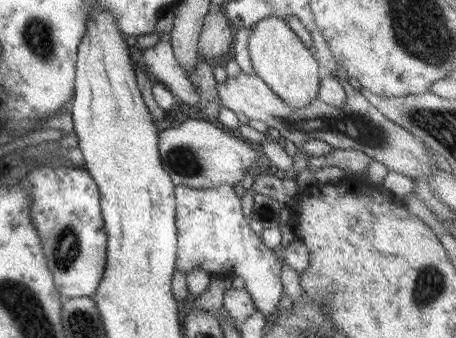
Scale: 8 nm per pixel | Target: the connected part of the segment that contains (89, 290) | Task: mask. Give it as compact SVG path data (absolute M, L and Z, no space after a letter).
M34 169L17 185L34 199L34 225L40 233L55 286L65 299L93 298L105 272L107 233L97 183L86 169Z

